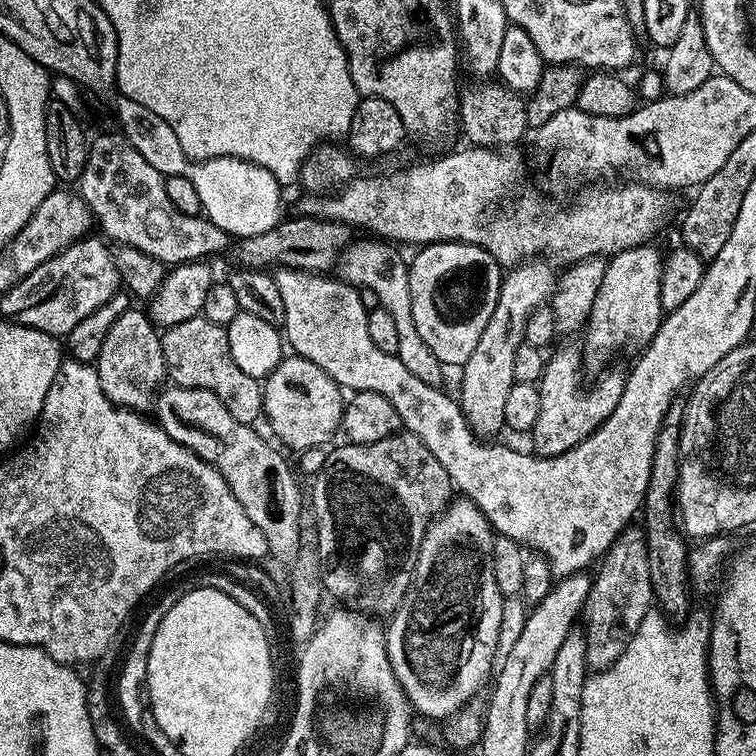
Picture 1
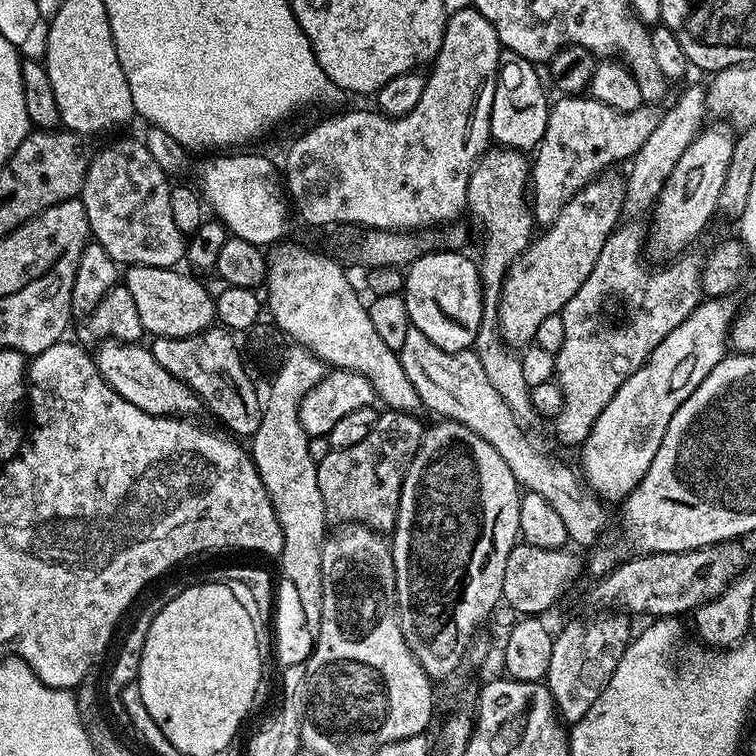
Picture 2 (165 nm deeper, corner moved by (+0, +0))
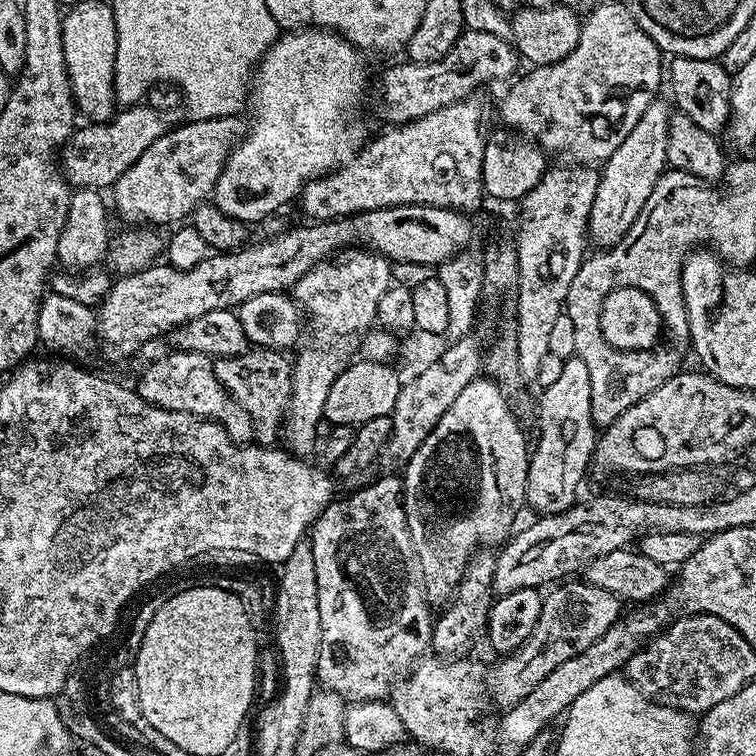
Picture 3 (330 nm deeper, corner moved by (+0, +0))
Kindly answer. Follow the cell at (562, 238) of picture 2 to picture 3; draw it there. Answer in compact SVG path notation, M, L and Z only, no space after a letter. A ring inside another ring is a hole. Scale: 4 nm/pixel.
M657 98L650 102L650 106L646 106L642 118L638 118L638 126L626 134L622 146L618 146L618 150L614 150L614 154L610 154L610 158L602 165L602 175L598 179L598 190L586 231L591 243L593 240L597 244L597 249L611 248L624 237L630 226L634 226L642 206L646 206L646 198L650 198L650 190L654 190L658 178L668 168L666 146L670 104L665 100Z

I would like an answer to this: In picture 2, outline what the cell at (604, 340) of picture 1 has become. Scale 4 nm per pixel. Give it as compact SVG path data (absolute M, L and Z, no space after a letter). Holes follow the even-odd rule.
M712 122L716 124L709 123L707 127L696 133L696 137L690 142L690 146L686 146L686 150L682 154L682 158L678 158L678 162L674 166L674 170L670 170L670 178L666 178L666 186L662 186L662 194L657 198L654 207L651 209L650 217L652 216L652 228L650 224L650 231L646 236L646 252L649 257L653 256L653 261L668 262L673 258L679 257L681 254L687 253L688 248L692 243L695 242L696 238L699 236L700 231L707 226L712 220L712 215L715 217L718 212L718 198L722 194L722 182L726 182L726 166L730 166L730 154L734 154L734 142L736 141L736 136L734 135L733 129L729 127L727 123L724 122Z

